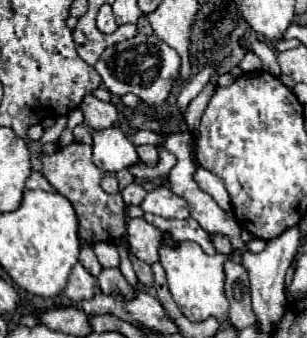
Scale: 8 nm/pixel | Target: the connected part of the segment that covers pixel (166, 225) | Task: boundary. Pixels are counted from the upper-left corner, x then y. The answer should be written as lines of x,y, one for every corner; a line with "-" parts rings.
144,214
144,220
154,224
158,230
168,232
172,236
172,240
182,242
182,240
192,240
196,244
200,244
200,248
206,254
216,254
216,248
212,244
212,240
208,238
208,232
200,228
200,224
194,218
184,218
184,220
166,220
162,216
154,216
154,214

